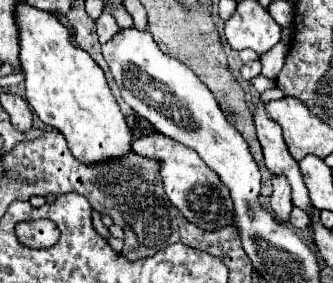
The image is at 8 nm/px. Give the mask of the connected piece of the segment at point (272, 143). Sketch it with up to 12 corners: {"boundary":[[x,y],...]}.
{"boundary":[[262,100],[254,116],[264,160],[272,174],[292,186],[292,204],[308,210],[298,162],[282,140],[280,124],[268,116]]}

